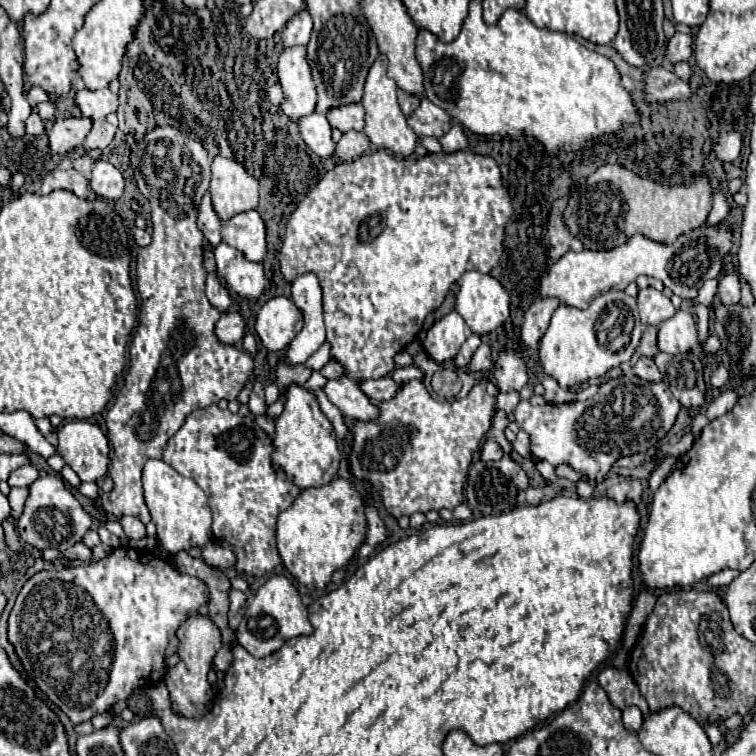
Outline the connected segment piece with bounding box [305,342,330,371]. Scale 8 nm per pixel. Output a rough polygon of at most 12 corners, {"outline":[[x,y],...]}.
{"outline":[[325,342],[305,366],[319,371],[330,359],[330,345]]}

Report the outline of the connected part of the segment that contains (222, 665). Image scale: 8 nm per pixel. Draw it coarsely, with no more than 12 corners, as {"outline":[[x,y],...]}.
{"outline":[[221,647],[215,655],[217,669],[227,671],[233,655],[229,647]]}

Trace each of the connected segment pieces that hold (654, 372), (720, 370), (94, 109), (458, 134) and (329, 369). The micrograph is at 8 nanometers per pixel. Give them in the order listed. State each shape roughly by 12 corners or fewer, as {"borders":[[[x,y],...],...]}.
{"borders":[[[639,357],[633,369],[645,381],[661,381],[651,357]],[[723,363],[711,375],[711,385],[721,387],[729,377]],[[105,87],[81,89],[79,111],[89,119],[105,119],[117,111],[117,95]],[[453,125],[441,143],[445,153],[469,147],[465,133]],[[333,359],[319,373],[327,379],[339,379],[345,373]]]}

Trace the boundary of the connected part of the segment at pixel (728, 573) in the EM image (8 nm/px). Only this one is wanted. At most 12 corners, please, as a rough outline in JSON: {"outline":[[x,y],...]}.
{"outline":[[735,569],[723,571],[711,575],[709,581],[711,587],[729,585],[739,571]]}

